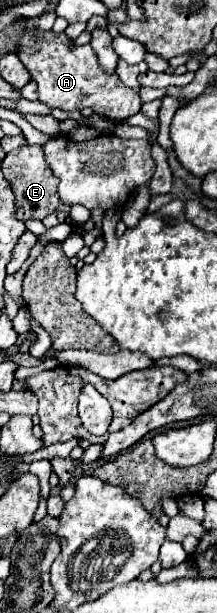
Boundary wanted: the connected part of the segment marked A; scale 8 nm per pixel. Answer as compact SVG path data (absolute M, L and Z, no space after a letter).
M27 30L19 46L17 54L39 86L39 100L49 108L79 112L89 106L97 114L113 120L125 120L141 110L139 94L133 88L127 88L117 74L107 74L97 66L91 44L71 50L71 40L65 34L55 34L53 30L43 34L39 30Z

